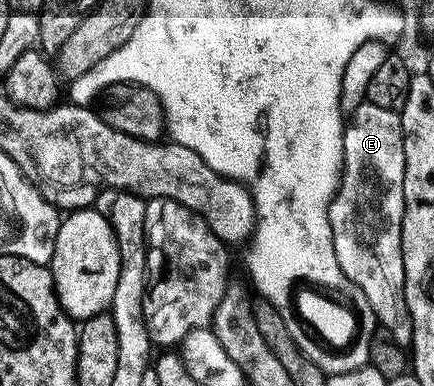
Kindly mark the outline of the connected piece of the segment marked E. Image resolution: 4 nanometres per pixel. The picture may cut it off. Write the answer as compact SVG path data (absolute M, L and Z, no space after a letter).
M365 100L347 118L344 127L344 168L342 178L328 208L334 251L347 277L360 288L372 308L379 328L390 331L398 344L412 344L412 320L404 294L404 264L402 263L402 219L404 218L404 132L397 111L374 107Z

